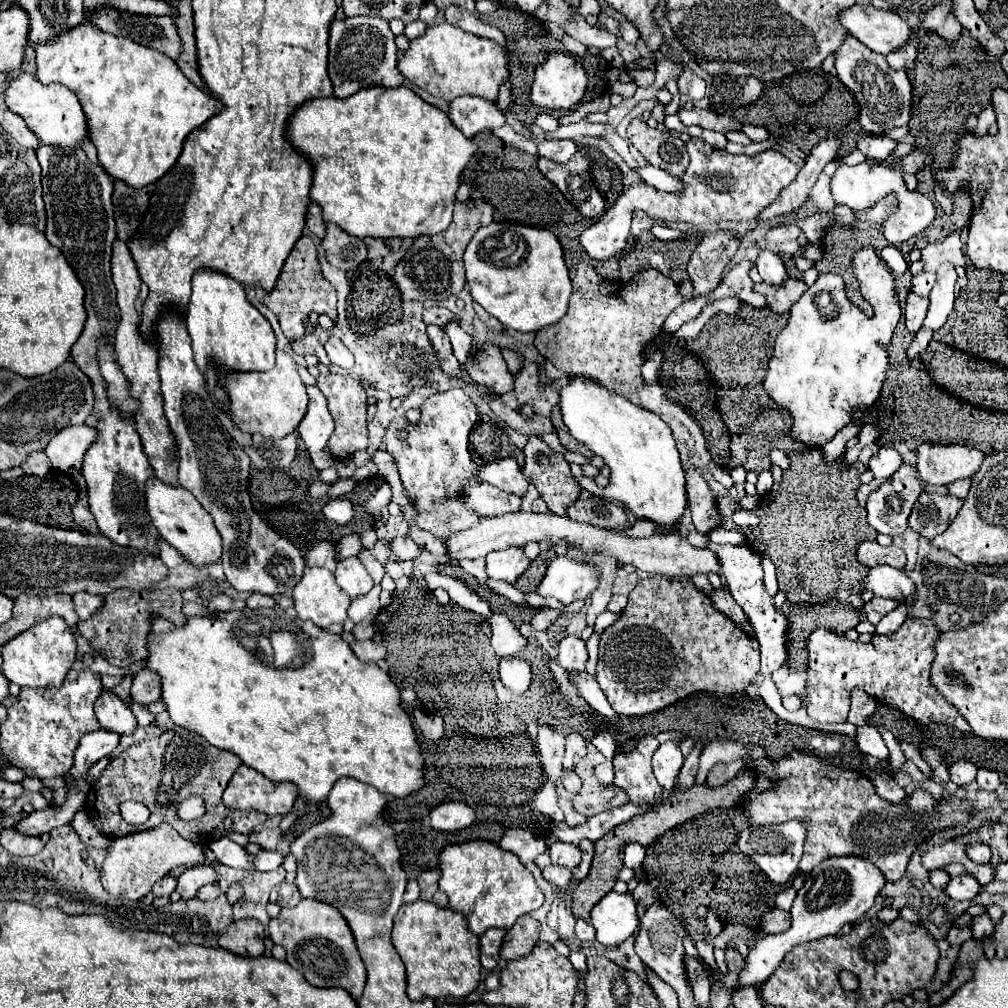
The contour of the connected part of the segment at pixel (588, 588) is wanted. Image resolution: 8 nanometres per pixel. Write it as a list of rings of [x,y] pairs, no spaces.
[[[557,556],[547,568],[545,578],[541,580],[537,594],[553,596],[563,604],[575,600],[585,600],[599,584],[599,574],[587,564],[573,562],[567,556]]]

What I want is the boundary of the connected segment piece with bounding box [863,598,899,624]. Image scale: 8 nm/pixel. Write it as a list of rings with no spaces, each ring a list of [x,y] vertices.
[[[873,598],[871,602],[867,602],[867,604],[863,606],[863,610],[865,610],[867,620],[869,620],[871,624],[877,624],[877,622],[879,622],[887,612],[891,612],[897,604],[899,604],[899,602],[891,602],[891,600],[883,600],[883,598]]]

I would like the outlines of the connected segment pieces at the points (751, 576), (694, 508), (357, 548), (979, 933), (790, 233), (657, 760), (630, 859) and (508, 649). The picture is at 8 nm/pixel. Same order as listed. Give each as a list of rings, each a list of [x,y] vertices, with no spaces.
[[[707,540],[707,548],[711,552],[717,552],[717,560],[721,560],[721,576],[725,578],[731,596],[737,600],[737,604],[743,608],[751,624],[755,626],[755,638],[761,644],[761,666],[769,666],[769,672],[781,668],[787,660],[785,650],[785,630],[787,630],[787,618],[777,614],[773,598],[767,594],[763,586],[763,566],[761,556],[751,550],[749,546],[721,546],[711,540]]]
[[[689,470],[687,474],[687,496],[689,496],[689,508],[695,528],[703,534],[717,528],[719,512],[717,512],[715,498],[711,494],[711,488],[707,486],[707,482],[697,470]]]
[[[357,534],[346,535],[338,541],[337,548],[339,548],[339,562],[351,556],[357,556],[363,549],[361,538]]]
[[[983,914],[983,916],[975,916],[973,918],[973,924],[971,924],[971,932],[973,932],[973,938],[975,940],[985,940],[993,934],[993,924],[989,920],[989,914]]]
[[[789,224],[789,226],[779,226],[767,232],[767,242],[769,244],[783,244],[789,240],[795,240],[799,236],[801,228],[797,224]]]
[[[675,742],[661,744],[653,756],[653,772],[657,782],[667,790],[673,788],[677,780],[677,772],[681,770],[681,764],[683,764],[683,754],[679,750],[679,744]]]
[[[629,844],[625,848],[625,866],[627,868],[639,868],[645,858],[645,848],[641,844]]]
[[[493,614],[489,616],[493,638],[491,638],[491,648],[495,650],[497,658],[503,660],[507,656],[517,656],[529,642],[527,638],[521,636],[521,632],[513,626],[513,622],[503,616],[503,614]]]

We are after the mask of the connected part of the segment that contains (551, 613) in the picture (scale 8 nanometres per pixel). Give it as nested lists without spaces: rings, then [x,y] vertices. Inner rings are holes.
[[[543,607],[535,614],[535,618],[531,620],[531,626],[533,626],[535,630],[547,630],[549,624],[556,622],[560,617],[561,614],[559,611]]]

